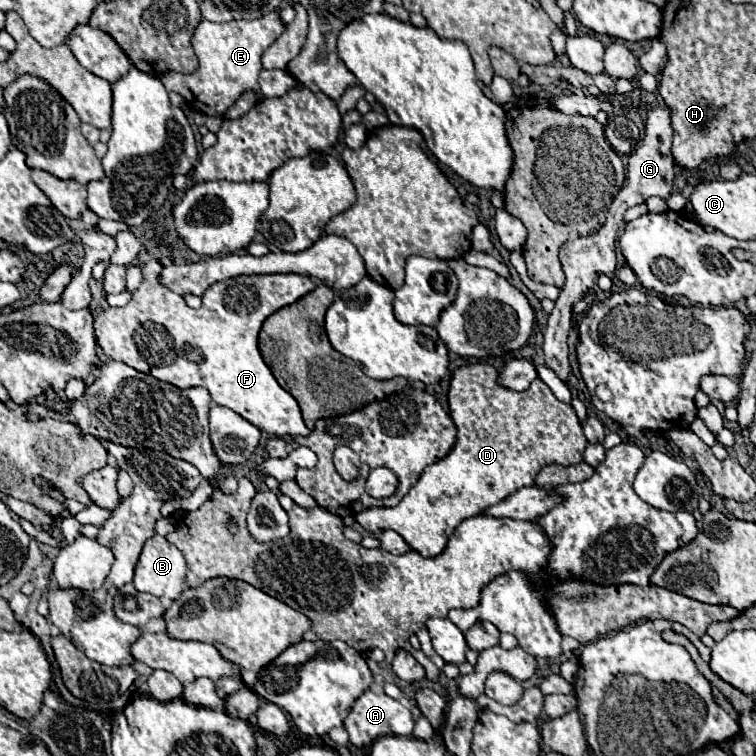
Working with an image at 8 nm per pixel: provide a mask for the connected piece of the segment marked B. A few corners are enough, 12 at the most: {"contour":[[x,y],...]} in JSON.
{"contour":[[166,538],[146,540],[134,586],[176,600],[186,560]]}

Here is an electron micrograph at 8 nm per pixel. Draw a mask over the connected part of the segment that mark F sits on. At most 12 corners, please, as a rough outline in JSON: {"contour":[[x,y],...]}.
{"contour":[[160,282],[94,320],[98,346],[274,436],[310,434],[258,332],[316,288],[216,282],[200,310]]}

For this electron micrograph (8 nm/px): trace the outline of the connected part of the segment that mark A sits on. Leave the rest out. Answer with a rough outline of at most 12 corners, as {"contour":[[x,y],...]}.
{"contour":[[366,690],[344,718],[350,744],[410,736],[410,710]]}

